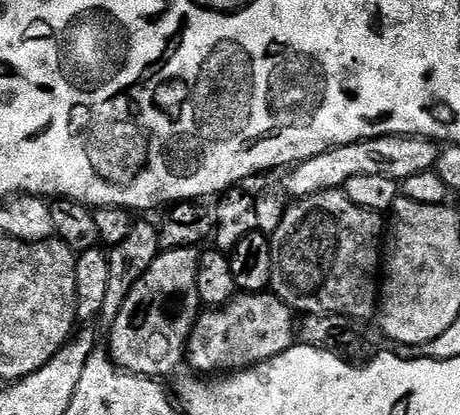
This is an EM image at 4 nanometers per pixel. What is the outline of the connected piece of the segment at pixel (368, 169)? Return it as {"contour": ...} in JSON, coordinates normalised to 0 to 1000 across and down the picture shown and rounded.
{"contour":[[[833,325],[811,335],[780,335],[774,345],[746,345],[739,354],[720,354],[709,369],[691,369],[691,378],[674,378],[661,393],[646,393],[624,414],[617,451],[635,467],[637,482],[663,480],[683,465],[746,455],[761,427],[848,427],[876,436],[883,427],[900,427],[900,417],[926,417],[941,410],[961,361],[959,347],[943,335],[920,335],[915,325]]]}

